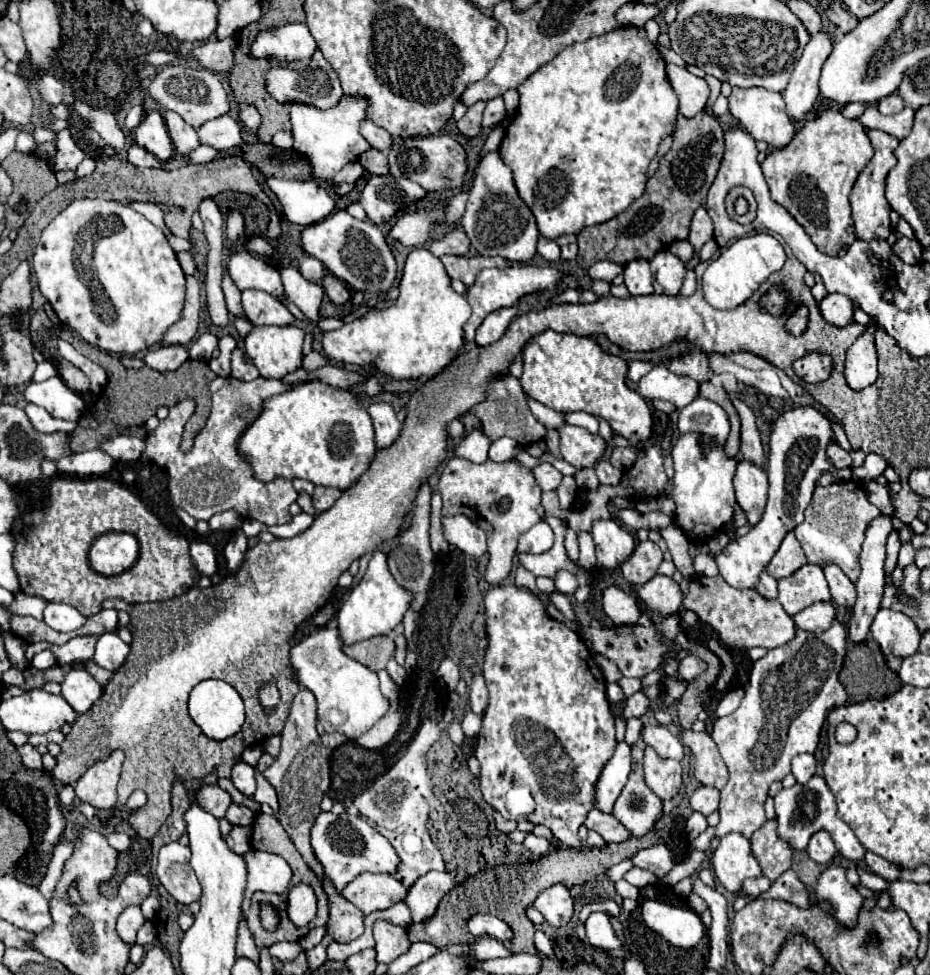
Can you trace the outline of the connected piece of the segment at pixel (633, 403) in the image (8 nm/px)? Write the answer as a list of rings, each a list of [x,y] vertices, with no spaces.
[[[544,330],[534,336],[522,350],[524,370],[520,376],[522,390],[558,412],[588,412],[610,422],[612,430],[636,446],[642,446],[654,434],[654,420],[648,402],[626,386],[628,364],[620,356],[606,354],[590,336],[558,334]]]

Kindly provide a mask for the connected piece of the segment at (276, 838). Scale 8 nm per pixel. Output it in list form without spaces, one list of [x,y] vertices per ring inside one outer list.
[[[260,812],[254,822],[252,822],[252,848],[254,850],[264,850],[270,854],[282,856],[290,868],[292,868],[292,882],[306,882],[314,888],[318,896],[318,914],[314,918],[314,928],[324,926],[328,920],[328,896],[324,894],[324,884],[322,880],[310,870],[310,866],[304,862],[302,854],[292,846],[292,840],[288,838],[286,830],[280,826],[276,816]]]

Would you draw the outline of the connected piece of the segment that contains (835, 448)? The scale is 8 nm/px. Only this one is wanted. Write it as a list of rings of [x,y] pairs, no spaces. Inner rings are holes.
[[[832,444],[826,454],[836,468],[850,468],[852,466],[852,456],[848,452],[844,452],[838,444]]]

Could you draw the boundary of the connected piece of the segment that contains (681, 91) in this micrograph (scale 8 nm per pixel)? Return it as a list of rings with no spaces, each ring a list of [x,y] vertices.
[[[668,64],[666,72],[668,72],[668,80],[670,80],[674,92],[680,98],[678,112],[684,114],[686,118],[692,118],[700,110],[704,110],[704,106],[708,102],[708,96],[710,96],[708,82],[700,76],[694,76],[686,68],[676,66],[676,64]]]

